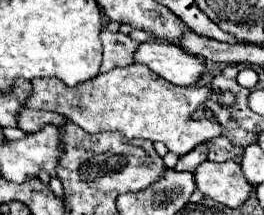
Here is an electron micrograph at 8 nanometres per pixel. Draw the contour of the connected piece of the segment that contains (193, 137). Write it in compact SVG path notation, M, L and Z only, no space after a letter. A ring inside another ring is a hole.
M132 63L122 69L100 73L88 83L68 87L58 79L32 79L32 95L26 101L30 109L44 109L64 115L88 133L120 131L128 139L150 139L162 141L168 151L176 155L186 155L196 145L220 135L220 125L216 121L192 121L190 113L204 103L210 87L176 87L158 75L154 75L146 65Z

